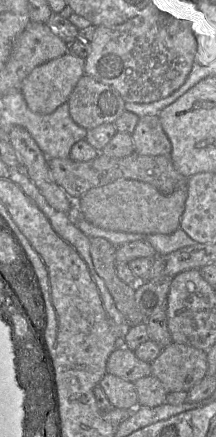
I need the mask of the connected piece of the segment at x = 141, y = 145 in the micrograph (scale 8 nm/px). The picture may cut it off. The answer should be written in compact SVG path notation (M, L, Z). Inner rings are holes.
M158 114L140 117L132 132L134 152L141 155L169 155L171 142L165 133Z

